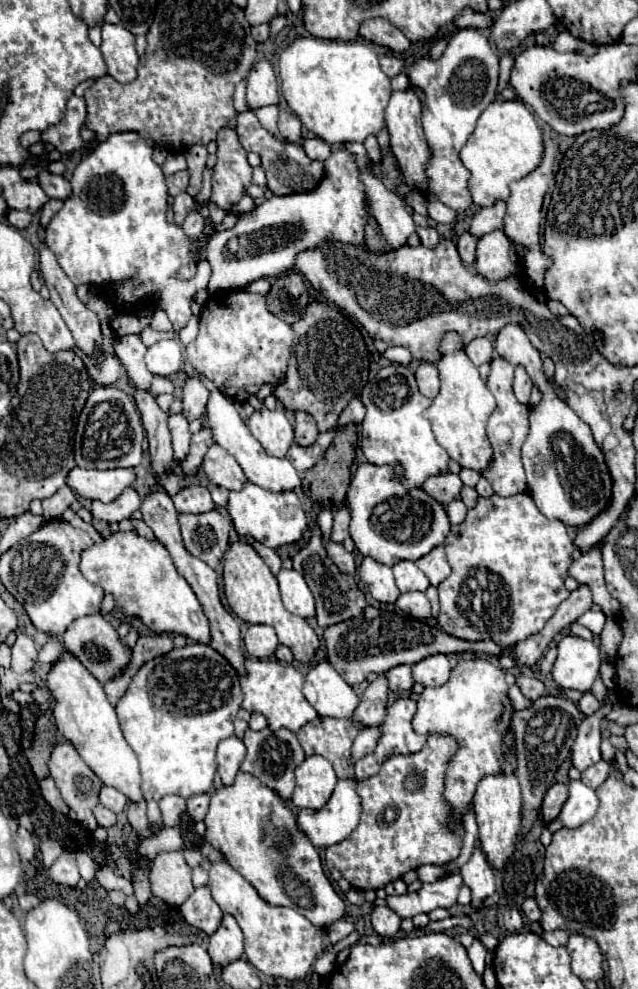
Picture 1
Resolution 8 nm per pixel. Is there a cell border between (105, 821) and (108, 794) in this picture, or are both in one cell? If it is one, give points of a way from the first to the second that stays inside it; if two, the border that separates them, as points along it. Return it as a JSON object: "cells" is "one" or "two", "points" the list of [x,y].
{"cells":"two","points":[[99,804],[104,805],[104,807],[107,807],[108,809],[110,809],[110,811],[113,811],[115,814],[119,816]]}

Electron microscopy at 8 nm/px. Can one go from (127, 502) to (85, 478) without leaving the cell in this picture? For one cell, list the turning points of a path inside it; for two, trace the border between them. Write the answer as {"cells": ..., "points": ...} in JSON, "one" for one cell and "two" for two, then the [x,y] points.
{"cells":"two","points":[[92,500],[98,500],[104,503],[112,502],[114,501],[114,499],[120,497],[120,495],[126,489],[128,489],[129,486],[133,486]]}

